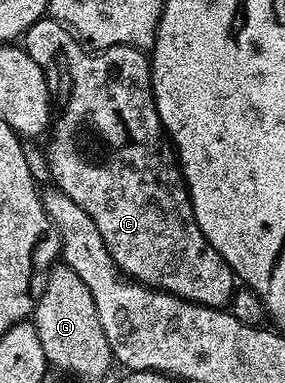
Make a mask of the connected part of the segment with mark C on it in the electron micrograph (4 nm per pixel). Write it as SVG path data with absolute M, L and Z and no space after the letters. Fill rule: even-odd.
M50 16L42 17L34 24L30 24L30 28L22 36L22 48L32 57L34 64L38 64L38 68L42 68L48 81L48 92L52 96L54 117L50 123L50 130L51 138L53 138L52 147L48 150L48 166L52 169L53 180L56 181L53 183L66 196L70 196L70 200L74 200L74 204L78 204L78 208L82 208L82 212L86 212L86 216L90 216L90 220L94 220L94 228L98 228L98 236L102 236L102 244L106 244L106 252L110 252L117 268L134 282L140 282L143 286L154 290L162 290L165 294L185 298L187 302L193 302L199 306L227 307L237 289L238 279L226 264L226 260L222 260L222 256L214 248L214 244L210 244L206 240L206 236L202 236L202 228L198 228L198 220L194 216L188 187L184 184L184 175L180 173L180 163L176 151L166 141L164 126L160 122L158 108L154 104L149 55L145 51L135 50L133 46L112 46L109 50L93 52L86 48L85 43L81 42L67 26L55 22Z

